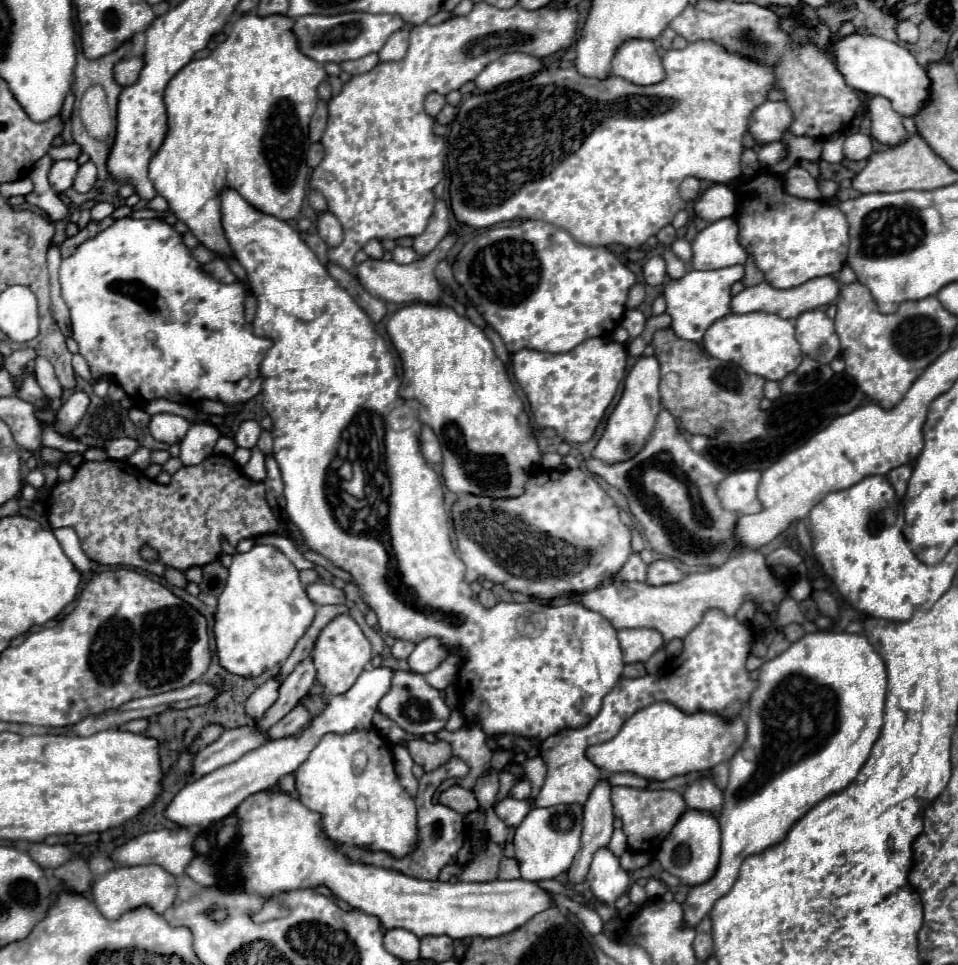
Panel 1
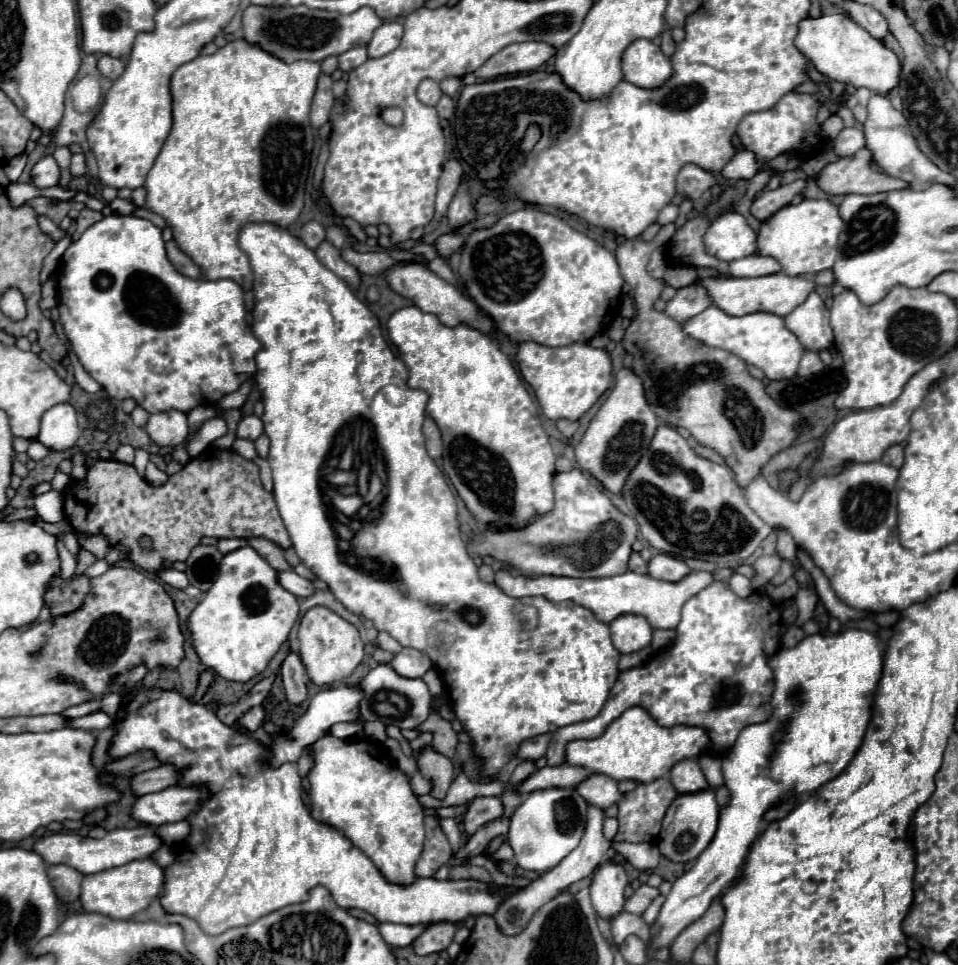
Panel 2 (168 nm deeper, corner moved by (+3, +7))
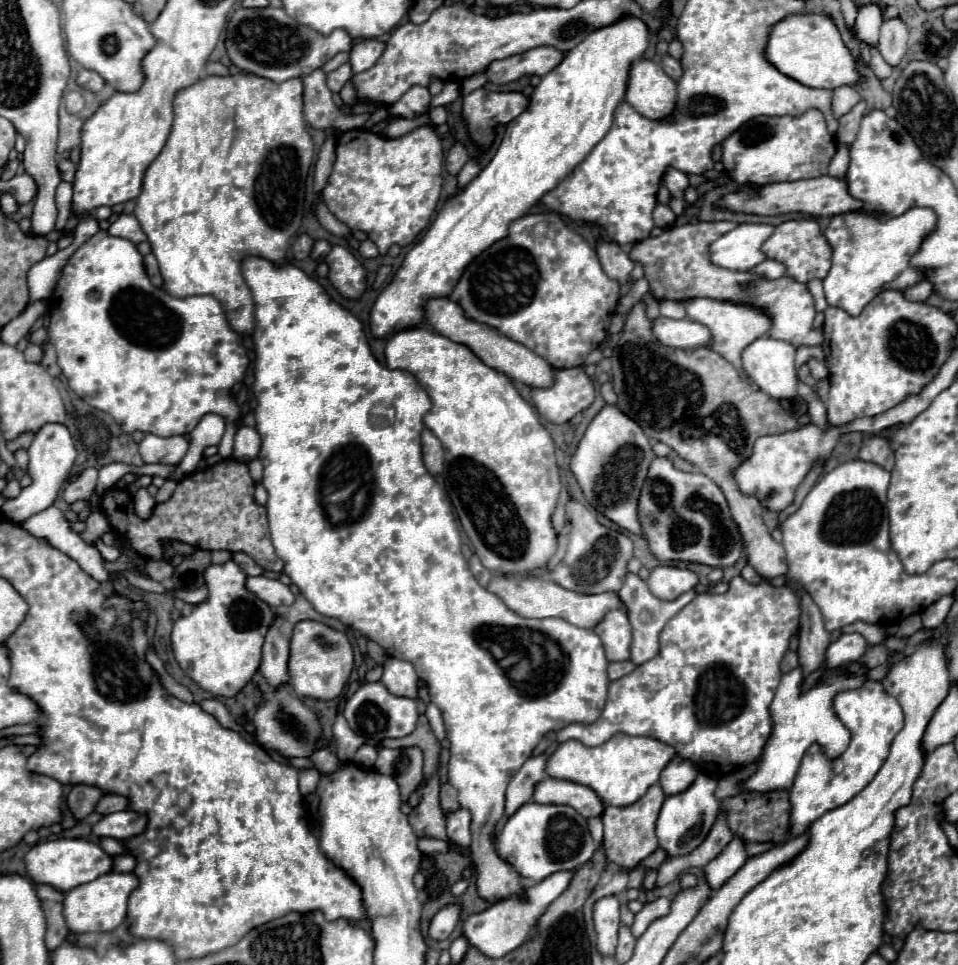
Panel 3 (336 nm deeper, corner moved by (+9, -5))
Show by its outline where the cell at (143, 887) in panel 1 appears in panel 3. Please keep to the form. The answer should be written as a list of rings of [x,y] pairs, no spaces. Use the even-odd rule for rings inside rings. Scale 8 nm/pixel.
[[[109,872],[93,882],[75,886],[65,894],[63,900],[63,914],[67,928],[75,934],[83,932],[111,932],[115,930],[121,922],[125,922],[127,914],[127,898],[135,890],[135,874],[121,874],[121,872]]]

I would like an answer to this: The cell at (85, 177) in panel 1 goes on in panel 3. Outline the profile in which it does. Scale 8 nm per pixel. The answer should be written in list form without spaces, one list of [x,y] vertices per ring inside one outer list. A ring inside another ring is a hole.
[[[67,158],[59,160],[59,174],[61,174],[61,180],[65,180],[65,182],[73,182],[75,170],[77,170],[77,166],[75,166],[71,160],[67,160]]]

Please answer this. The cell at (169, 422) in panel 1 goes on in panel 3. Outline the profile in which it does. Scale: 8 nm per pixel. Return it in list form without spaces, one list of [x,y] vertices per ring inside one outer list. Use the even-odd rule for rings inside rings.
[[[145,434],[143,442],[139,444],[139,452],[145,464],[169,464],[175,466],[183,460],[187,452],[187,438],[185,436],[169,436],[161,438],[155,434]]]

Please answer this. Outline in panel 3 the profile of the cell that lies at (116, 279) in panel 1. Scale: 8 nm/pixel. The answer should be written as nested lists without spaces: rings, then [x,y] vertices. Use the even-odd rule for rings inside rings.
[[[99,230],[93,238],[89,238],[67,262],[67,266],[63,268],[63,276],[55,286],[55,292],[49,300],[49,310],[51,310],[51,322],[49,322],[49,342],[55,346],[57,350],[57,364],[61,366],[62,374],[67,378],[67,384],[73,392],[77,392],[79,398],[83,398],[89,406],[99,408],[107,414],[113,416],[113,420],[121,426],[123,432],[131,434],[135,430],[141,430],[145,434],[157,434],[157,436],[175,436],[175,434],[189,434],[197,422],[205,416],[205,414],[219,414],[225,418],[227,428],[223,434],[223,444],[219,444],[219,454],[223,458],[229,458],[233,452],[233,436],[239,430],[239,420],[241,420],[241,408],[233,402],[231,398],[231,388],[243,380],[245,370],[249,366],[249,356],[245,350],[243,356],[243,342],[241,336],[231,330],[225,312],[221,308],[221,304],[213,298],[213,296],[187,296],[187,298],[175,298],[171,294],[167,294],[161,288],[155,288],[145,272],[143,266],[143,256],[137,252],[135,244],[125,240],[125,238],[115,238],[109,236],[107,232]]]

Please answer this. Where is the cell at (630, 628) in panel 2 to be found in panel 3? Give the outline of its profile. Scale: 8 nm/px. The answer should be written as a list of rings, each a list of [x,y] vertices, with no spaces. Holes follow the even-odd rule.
[[[621,608],[609,610],[593,628],[593,632],[601,638],[609,662],[627,660],[631,646],[631,624]]]

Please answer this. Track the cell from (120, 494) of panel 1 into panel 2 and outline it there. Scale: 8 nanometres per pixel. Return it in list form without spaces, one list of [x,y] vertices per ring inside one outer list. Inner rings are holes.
[[[207,448],[203,456],[189,460],[177,474],[169,476],[167,484],[153,486],[145,478],[137,474],[131,464],[123,464],[119,460],[97,460],[87,468],[87,476],[83,480],[73,480],[63,492],[63,510],[67,522],[73,526],[77,534],[95,536],[101,534],[107,538],[111,546],[123,546],[127,550],[127,560],[131,560],[137,568],[159,574],[163,572],[163,562],[185,562],[195,546],[201,544],[201,538],[253,538],[261,536],[267,538],[281,548],[291,546],[291,538],[287,528],[279,516],[275,506],[273,494],[267,492],[259,478],[259,468],[251,462],[241,458],[233,450],[221,448]],[[141,536],[149,536],[153,540],[153,550],[143,552],[137,544]]]

